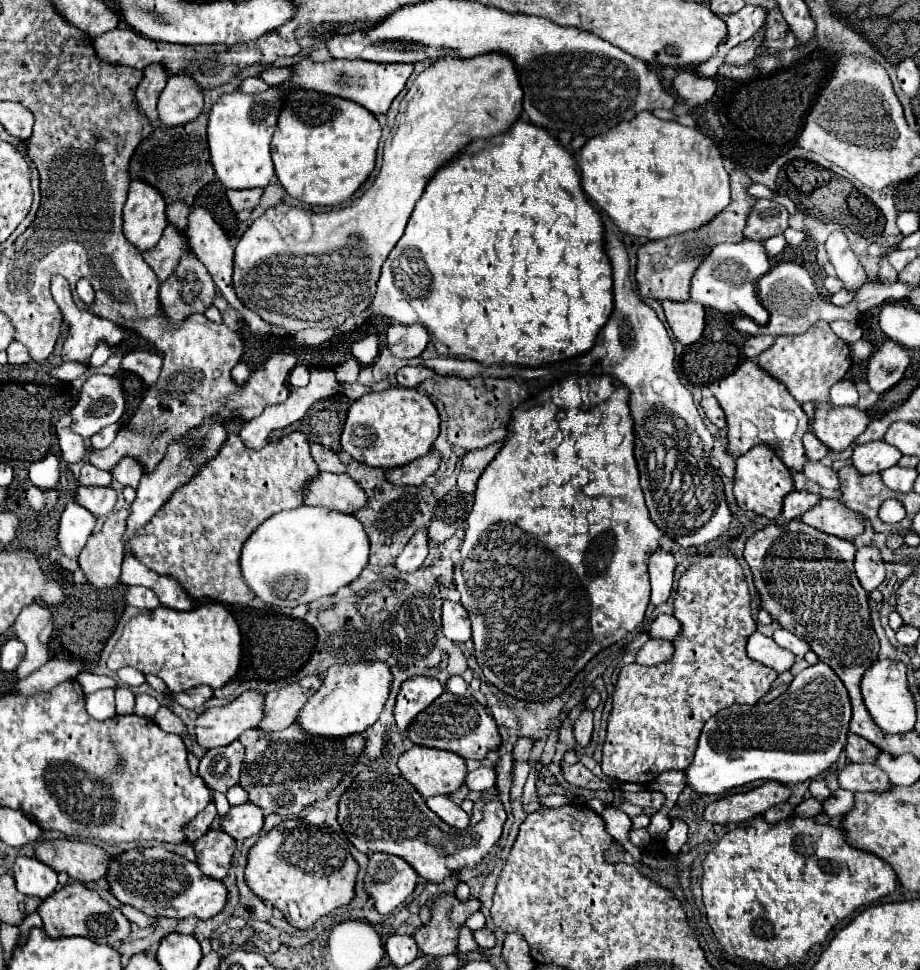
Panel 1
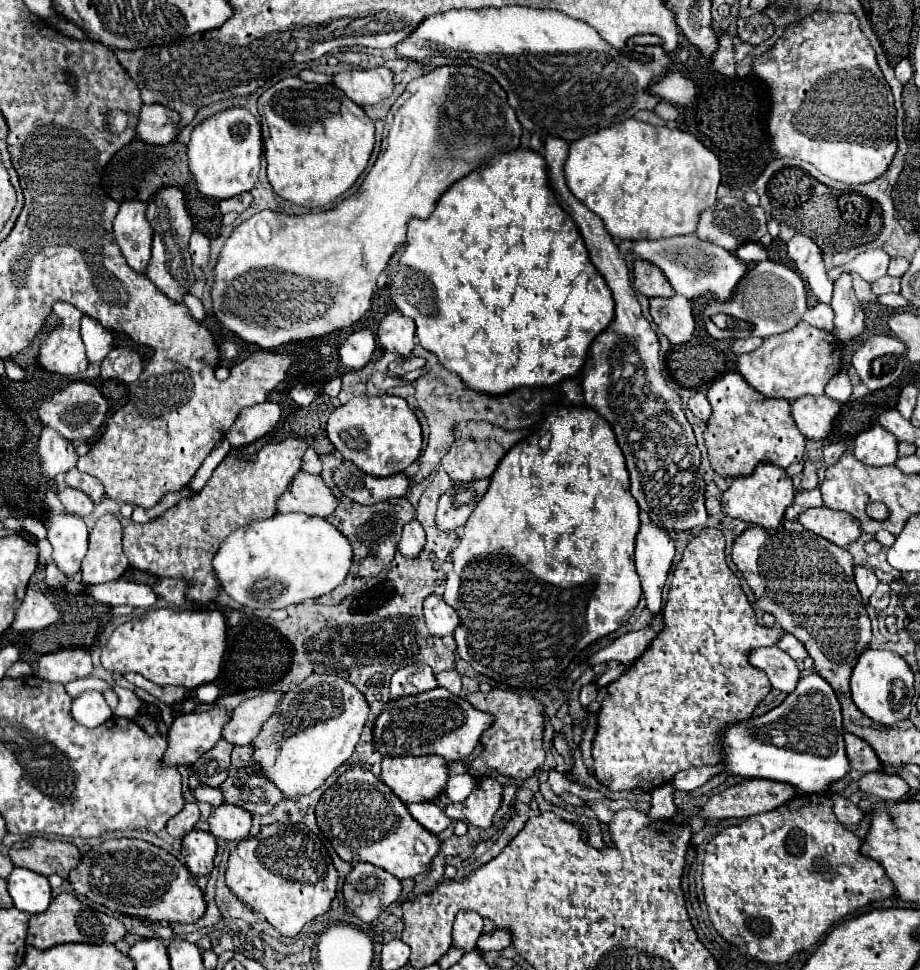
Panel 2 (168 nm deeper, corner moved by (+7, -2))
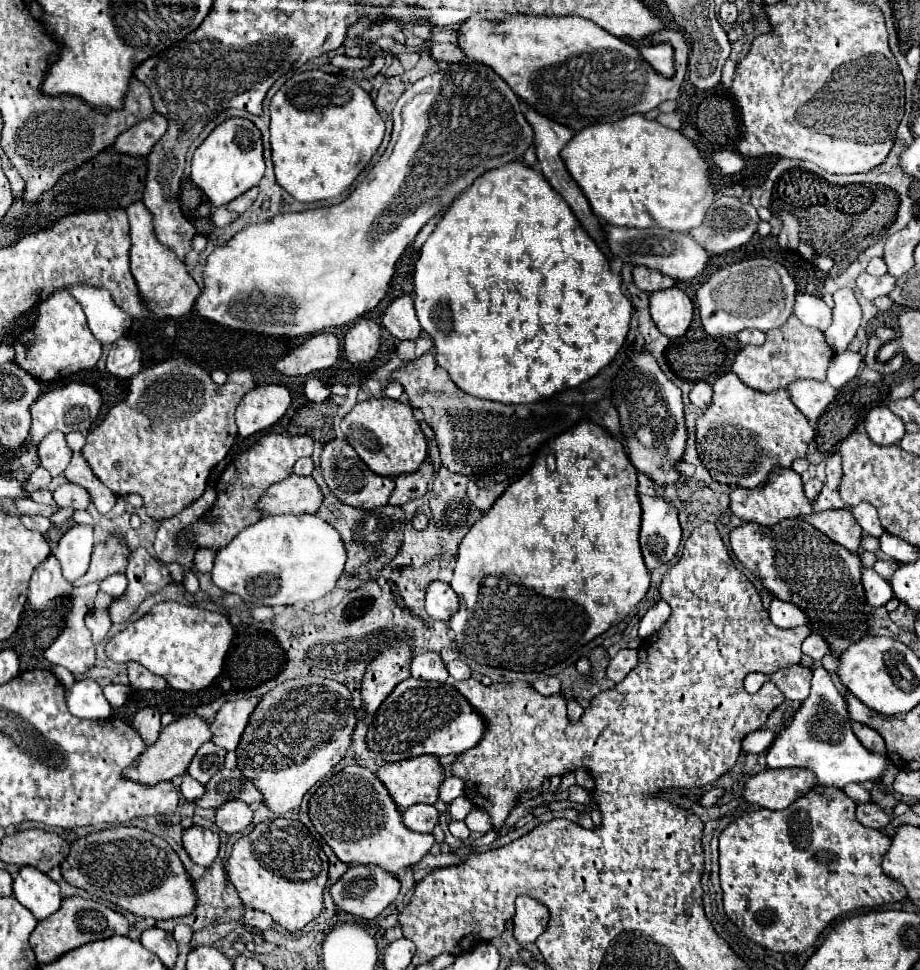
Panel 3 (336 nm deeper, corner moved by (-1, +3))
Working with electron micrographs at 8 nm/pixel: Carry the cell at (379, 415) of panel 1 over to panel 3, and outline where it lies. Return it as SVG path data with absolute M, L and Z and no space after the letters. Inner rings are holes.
M369 397L367 401L357 403L343 417L341 429L365 465L381 477L393 479L401 473L413 473L427 459L425 435L407 403L393 401L389 397Z

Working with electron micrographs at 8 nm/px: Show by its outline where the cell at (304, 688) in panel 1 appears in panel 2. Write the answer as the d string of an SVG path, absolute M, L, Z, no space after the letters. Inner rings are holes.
M263 692L261 696L245 700L241 706L233 710L233 716L229 724L223 730L223 738L231 744L251 744L257 738L257 732L261 732L265 720L273 716L277 710L277 704L285 696L285 692Z

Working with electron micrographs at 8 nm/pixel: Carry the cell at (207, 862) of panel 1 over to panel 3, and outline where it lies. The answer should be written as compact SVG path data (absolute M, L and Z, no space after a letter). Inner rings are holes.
M189 827L183 831L183 849L193 863L209 867L219 851L219 835L205 827Z

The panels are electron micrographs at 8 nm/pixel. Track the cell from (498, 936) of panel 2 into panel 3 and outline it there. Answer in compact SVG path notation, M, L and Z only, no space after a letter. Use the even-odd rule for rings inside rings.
M525 895L517 899L517 913L513 917L513 935L521 945L535 941L545 931L547 923L549 909L543 903Z

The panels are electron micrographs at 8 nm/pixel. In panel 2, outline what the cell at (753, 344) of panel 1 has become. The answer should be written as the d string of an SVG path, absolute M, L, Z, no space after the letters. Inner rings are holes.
M751 336L751 338L743 338L743 340L735 340L733 342L733 354L745 354L745 352L753 352L753 350L757 350L759 346L761 346L761 338L755 338L755 336Z

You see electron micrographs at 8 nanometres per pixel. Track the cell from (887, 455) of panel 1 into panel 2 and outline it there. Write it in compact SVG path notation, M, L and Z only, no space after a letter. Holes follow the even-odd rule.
M873 426L853 440L853 454L867 466L889 466L897 460L897 442L881 426Z

